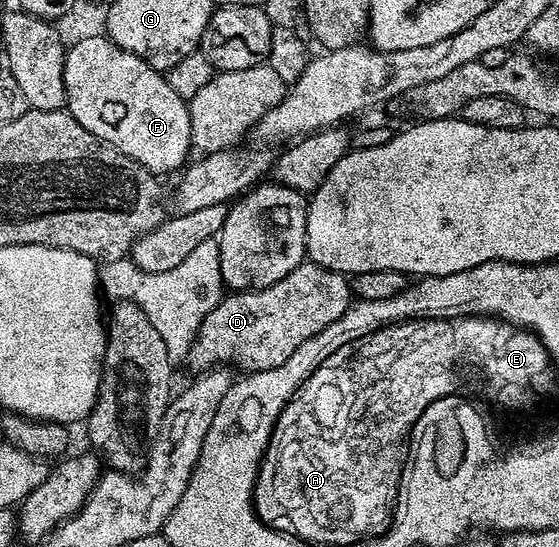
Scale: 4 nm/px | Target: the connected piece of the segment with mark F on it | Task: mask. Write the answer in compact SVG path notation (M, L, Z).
M105 36L81 40L66 51L64 86L65 109L69 110L71 116L80 124L84 124L84 128L88 128L92 136L104 140L112 148L124 152L124 156L136 160L159 176L170 174L173 170L181 171L187 165L193 143L192 120L187 99L176 96L165 73L152 69L140 56L120 48Z

